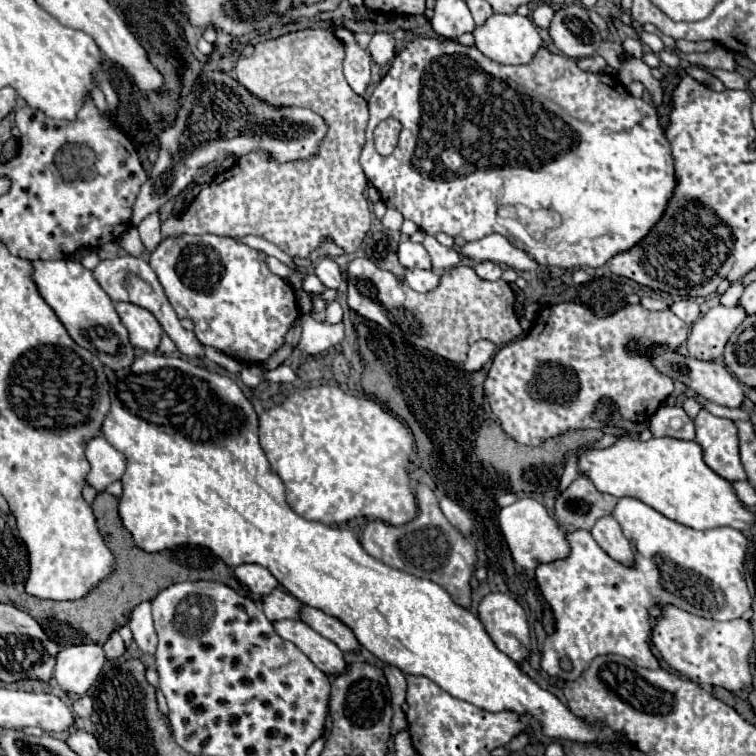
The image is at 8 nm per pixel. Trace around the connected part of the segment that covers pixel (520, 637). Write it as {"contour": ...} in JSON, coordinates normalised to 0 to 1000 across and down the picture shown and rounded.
{"contour":[[[655,783],[634,796],[631,810],[655,854],[689,881],[702,865],[702,839],[692,804],[676,788]]]}

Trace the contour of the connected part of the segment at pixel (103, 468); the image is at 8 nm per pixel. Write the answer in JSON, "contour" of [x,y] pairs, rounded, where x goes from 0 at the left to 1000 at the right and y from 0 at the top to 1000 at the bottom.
{"contour":[[[126,577],[112,590],[112,603],[120,614],[115,640],[126,648],[139,648],[147,638],[160,635],[165,624],[165,603],[155,598],[136,577]]]}

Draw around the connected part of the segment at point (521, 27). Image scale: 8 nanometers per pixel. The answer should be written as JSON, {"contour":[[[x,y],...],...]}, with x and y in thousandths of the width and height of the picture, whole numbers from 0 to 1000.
{"contour":[[[652,19],[642,26],[642,32],[628,34],[626,48],[628,63],[660,85],[697,85],[718,58],[708,32],[697,21],[687,19]]]}

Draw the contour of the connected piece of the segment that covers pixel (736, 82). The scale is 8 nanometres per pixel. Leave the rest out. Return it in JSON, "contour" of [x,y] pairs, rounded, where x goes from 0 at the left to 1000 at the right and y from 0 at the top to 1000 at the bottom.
{"contour":[[[948,90],[948,93],[940,93],[940,98],[948,101],[948,103],[959,111],[959,116],[980,116],[980,119],[988,116],[985,103],[983,103],[975,93],[964,95],[964,93],[951,93],[951,90]]]}

